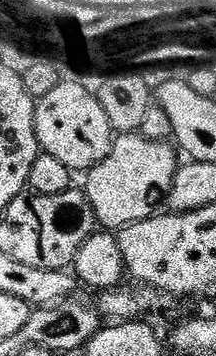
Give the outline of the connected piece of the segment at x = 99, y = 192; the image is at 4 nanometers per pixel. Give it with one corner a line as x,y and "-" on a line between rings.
140,132
123,133
113,138
113,146
99,164
84,174
85,198
91,203
98,226
109,231
120,231
125,226
154,216
157,204
164,202
179,168
179,153
172,144
152,141

